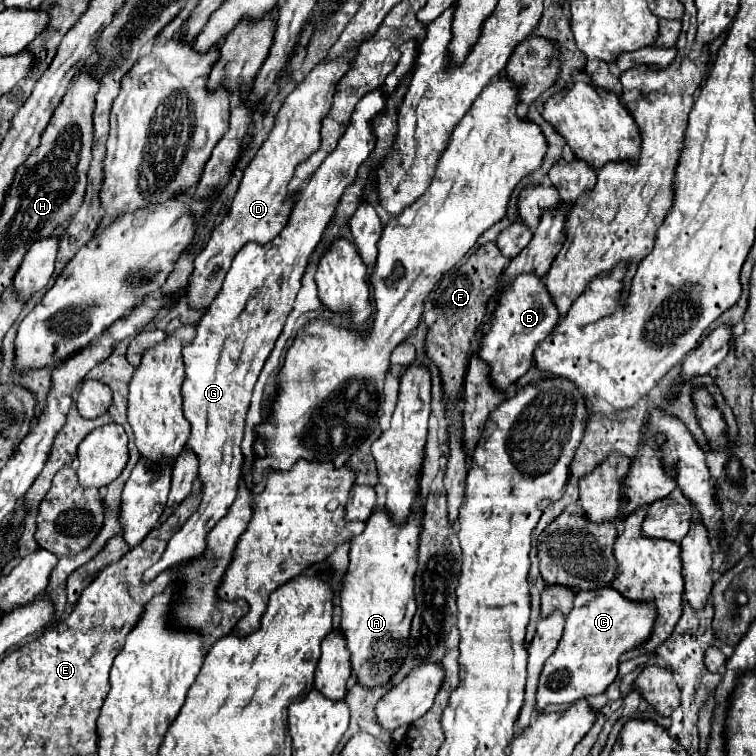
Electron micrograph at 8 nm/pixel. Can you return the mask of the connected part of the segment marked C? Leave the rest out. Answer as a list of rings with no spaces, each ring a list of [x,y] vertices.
[[[599,588],[593,594],[591,590],[577,592],[573,610],[565,622],[563,638],[557,650],[543,664],[537,684],[535,710],[543,712],[547,704],[573,704],[579,698],[603,694],[617,678],[619,656],[629,648],[643,644],[645,636],[651,636],[653,620],[653,604],[629,602],[613,588]]]

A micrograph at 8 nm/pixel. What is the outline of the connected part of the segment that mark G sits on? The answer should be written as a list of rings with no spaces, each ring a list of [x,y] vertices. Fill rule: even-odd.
[[[417,40],[401,44],[399,50],[399,64],[385,78],[383,86],[365,94],[359,100],[351,116],[351,124],[339,138],[335,150],[323,160],[323,164],[315,170],[307,186],[299,192],[289,222],[285,224],[281,234],[267,244],[249,242],[237,252],[225,276],[221,292],[197,324],[195,340],[183,348],[187,372],[183,384],[183,412],[191,424],[191,436],[185,448],[191,450],[199,460],[201,504],[187,518],[183,528],[169,540],[161,560],[143,574],[143,582],[151,582],[161,572],[183,566],[201,556],[207,550],[207,534],[223,516],[227,516],[231,504],[237,498],[243,466],[241,440],[253,386],[259,378],[259,372],[267,356],[275,346],[275,338],[279,338],[285,320],[293,310],[295,296],[301,288],[301,276],[305,272],[311,252],[321,242],[321,236],[329,226],[345,188],[355,182],[359,166],[371,156],[375,148],[377,138],[373,132],[373,120],[385,110],[387,98],[413,70],[413,60],[417,56]],[[275,242],[277,252],[271,258],[265,258],[265,254],[275,246]]]

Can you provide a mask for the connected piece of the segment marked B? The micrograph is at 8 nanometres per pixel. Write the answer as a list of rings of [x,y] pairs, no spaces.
[[[523,272],[513,278],[505,288],[501,288],[495,304],[493,318],[479,340],[477,356],[489,364],[491,386],[499,392],[507,392],[531,368],[533,348],[537,348],[537,344],[555,328],[559,310],[543,280],[535,272]]]

